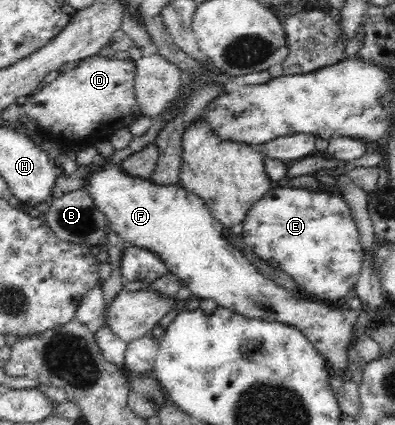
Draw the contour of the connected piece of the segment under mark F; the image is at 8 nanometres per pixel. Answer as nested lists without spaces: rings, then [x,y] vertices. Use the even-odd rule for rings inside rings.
[[[100,154],[95,157],[94,169],[86,181],[86,192],[90,192],[94,204],[103,212],[108,220],[109,231],[113,236],[117,235],[119,239],[128,244],[138,247],[145,247],[148,250],[156,252],[164,260],[167,272],[176,276],[201,299],[214,299],[219,306],[230,309],[247,318],[262,319],[264,321],[280,322],[286,326],[294,326],[300,330],[310,343],[321,353],[328,365],[336,371],[346,369],[349,365],[348,347],[354,345],[354,325],[358,319],[359,310],[349,309],[347,307],[332,309],[332,306],[326,307],[318,301],[308,301],[308,296],[302,296],[300,299],[294,297],[294,293],[274,282],[274,280],[262,275],[252,262],[244,255],[242,250],[234,247],[223,234],[226,228],[223,223],[216,220],[205,201],[191,191],[180,187],[178,183],[174,185],[156,185],[148,179],[132,178],[121,169],[121,165],[109,161],[109,157],[103,157]]]

